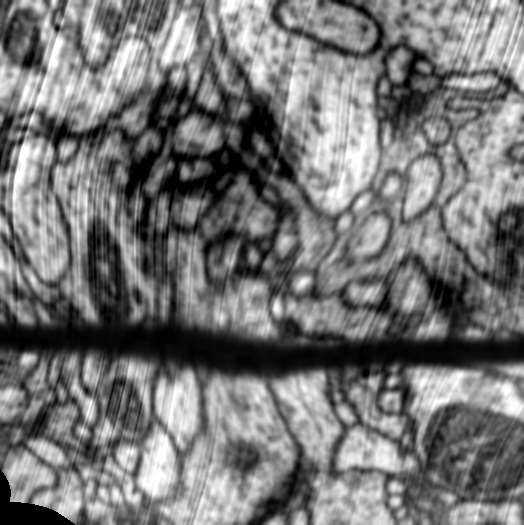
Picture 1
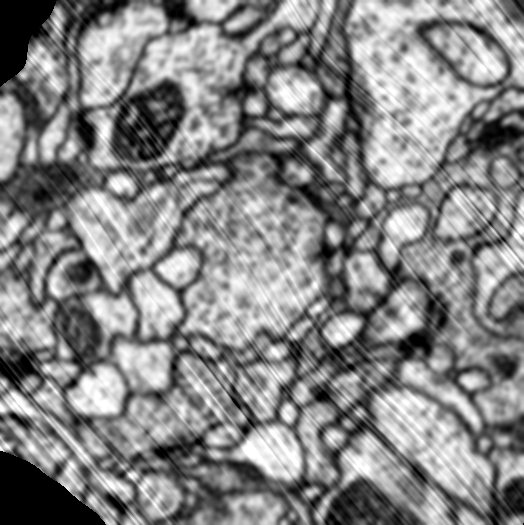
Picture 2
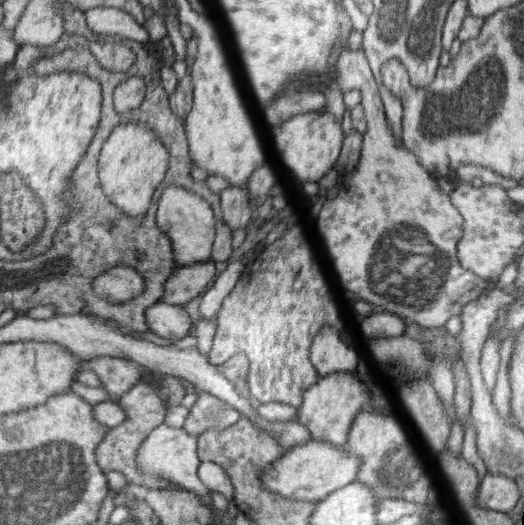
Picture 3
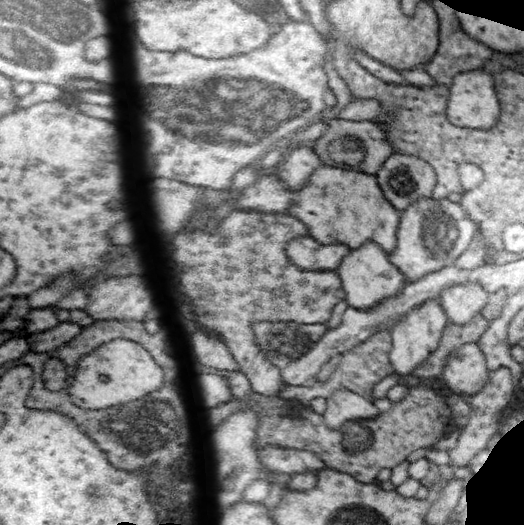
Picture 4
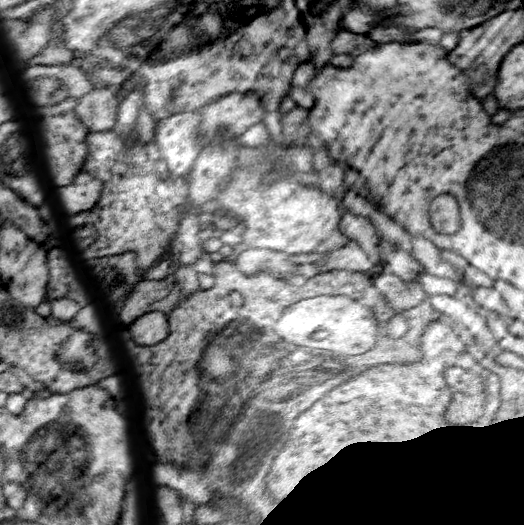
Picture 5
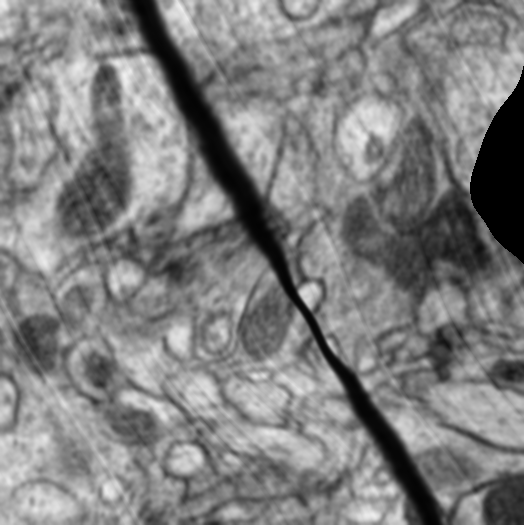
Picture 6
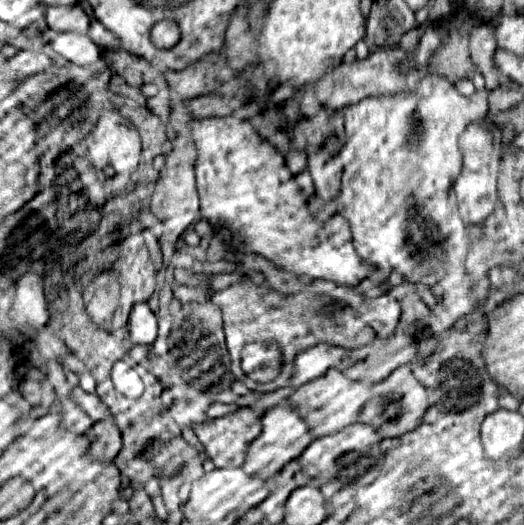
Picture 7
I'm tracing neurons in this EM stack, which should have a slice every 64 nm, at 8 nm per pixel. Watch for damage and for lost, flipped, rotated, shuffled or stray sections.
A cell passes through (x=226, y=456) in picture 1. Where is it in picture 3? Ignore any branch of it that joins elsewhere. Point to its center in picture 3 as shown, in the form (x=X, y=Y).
(x=239, y=449)

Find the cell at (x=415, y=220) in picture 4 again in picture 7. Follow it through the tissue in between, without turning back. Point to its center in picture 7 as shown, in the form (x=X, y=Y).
(x=350, y=458)

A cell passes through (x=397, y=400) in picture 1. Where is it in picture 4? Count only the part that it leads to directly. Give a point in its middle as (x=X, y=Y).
(x=300, y=483)

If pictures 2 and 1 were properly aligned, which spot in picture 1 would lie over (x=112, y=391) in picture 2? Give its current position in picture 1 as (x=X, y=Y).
(x=176, y=472)

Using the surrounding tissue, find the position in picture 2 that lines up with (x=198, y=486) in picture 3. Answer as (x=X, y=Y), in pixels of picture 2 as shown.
(x=234, y=453)

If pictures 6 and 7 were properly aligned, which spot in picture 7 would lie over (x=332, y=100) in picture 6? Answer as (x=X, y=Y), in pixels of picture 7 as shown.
(x=139, y=123)

